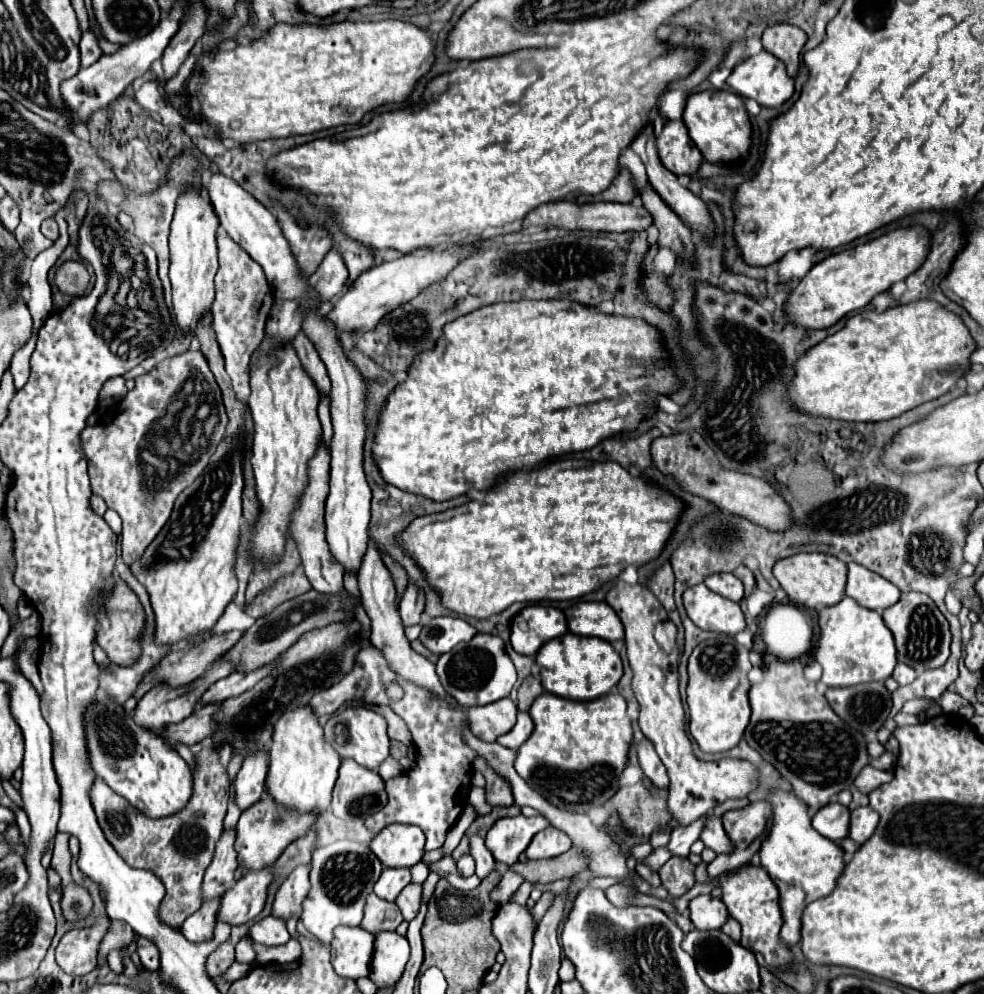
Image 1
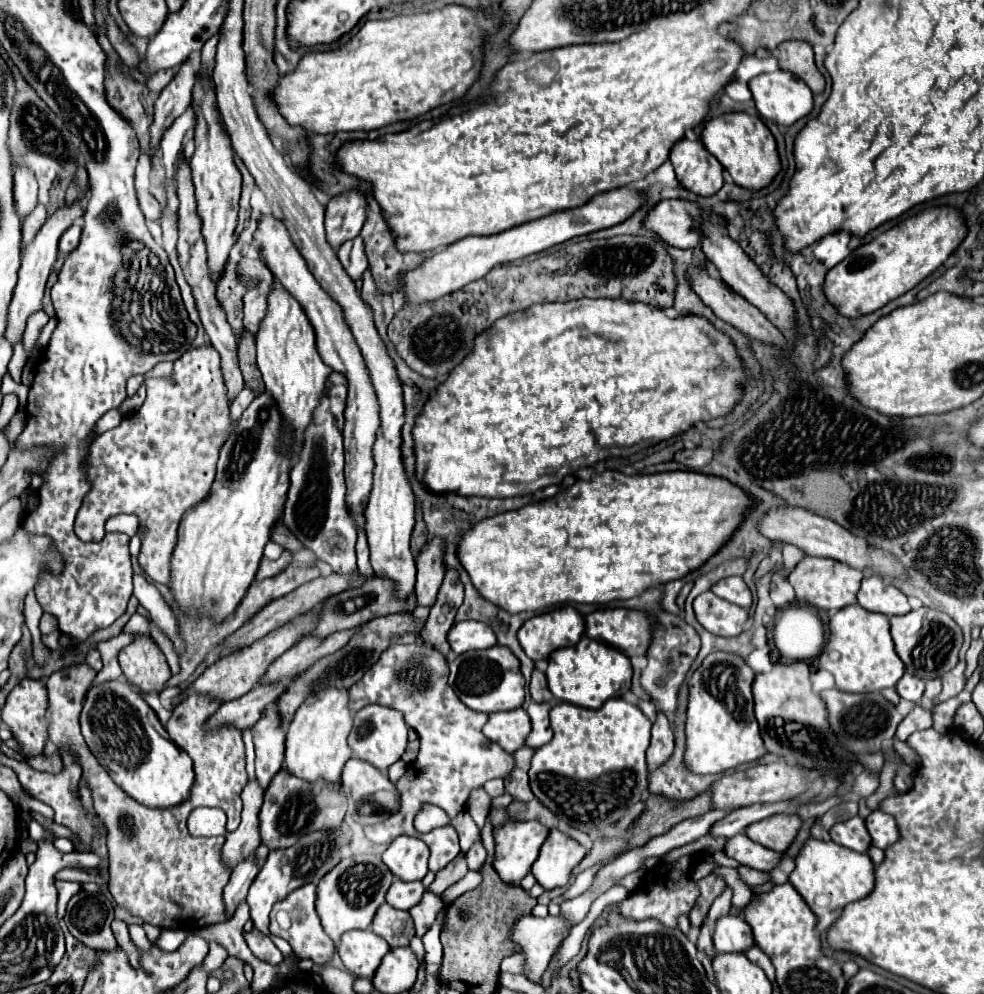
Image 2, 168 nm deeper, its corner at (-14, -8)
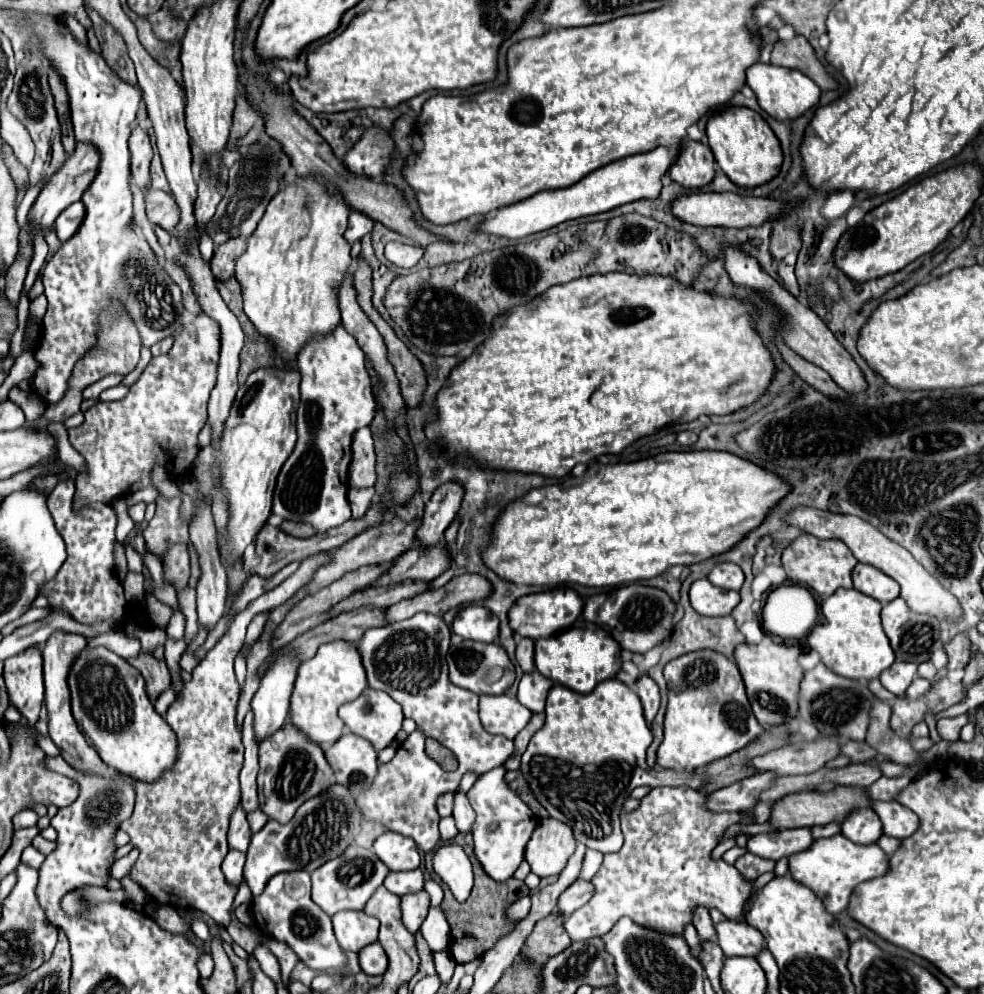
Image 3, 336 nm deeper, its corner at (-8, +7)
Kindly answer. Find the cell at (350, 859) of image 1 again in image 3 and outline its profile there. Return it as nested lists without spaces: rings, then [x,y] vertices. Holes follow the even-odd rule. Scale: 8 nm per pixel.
[[[348,846],[346,852],[334,860],[322,864],[312,872],[312,900],[328,914],[334,916],[340,910],[362,910],[374,890],[384,882],[388,874],[386,864],[378,860],[372,850],[360,846]]]

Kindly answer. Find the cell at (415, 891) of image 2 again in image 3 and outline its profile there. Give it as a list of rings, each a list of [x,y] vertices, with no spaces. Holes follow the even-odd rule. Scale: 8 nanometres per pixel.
[[[420,868],[410,872],[388,872],[384,886],[396,896],[418,892],[424,886],[424,874]]]

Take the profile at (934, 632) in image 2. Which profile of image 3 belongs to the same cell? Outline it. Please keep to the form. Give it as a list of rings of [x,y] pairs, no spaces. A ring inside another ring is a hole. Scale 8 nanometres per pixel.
[[[902,598],[882,608],[882,626],[896,652],[896,660],[902,662],[922,664],[930,660],[932,646],[940,638],[940,620],[912,612]]]

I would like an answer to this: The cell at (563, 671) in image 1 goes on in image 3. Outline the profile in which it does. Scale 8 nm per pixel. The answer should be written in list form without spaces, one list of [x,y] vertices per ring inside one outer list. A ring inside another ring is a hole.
[[[582,620],[582,624],[576,624],[570,630],[560,632],[558,636],[550,636],[550,640],[536,640],[534,664],[538,664],[538,672],[552,682],[562,684],[574,692],[588,694],[600,682],[616,678],[622,666],[620,652],[620,644],[604,628],[586,624],[586,620]]]

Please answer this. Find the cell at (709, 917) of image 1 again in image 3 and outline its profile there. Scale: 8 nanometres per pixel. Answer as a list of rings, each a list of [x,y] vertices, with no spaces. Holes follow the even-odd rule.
[[[722,920],[716,924],[716,936],[724,956],[756,956],[764,946],[762,934],[744,920]]]

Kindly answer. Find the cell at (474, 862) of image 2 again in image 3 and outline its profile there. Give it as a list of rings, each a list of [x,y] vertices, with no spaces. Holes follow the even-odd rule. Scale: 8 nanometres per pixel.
[[[456,790],[454,798],[456,798],[456,802],[454,802],[456,828],[458,828],[462,834],[468,834],[468,832],[472,832],[472,826],[474,826],[474,820],[476,820],[476,812],[472,810],[466,794],[462,794],[460,790]]]

